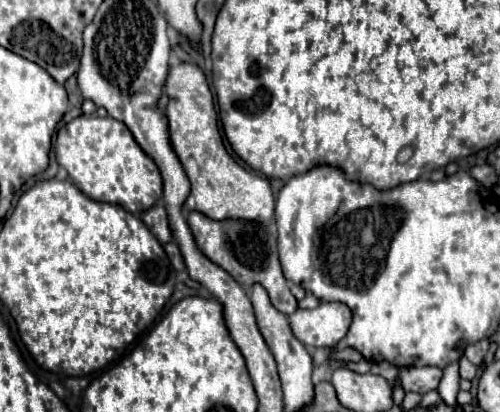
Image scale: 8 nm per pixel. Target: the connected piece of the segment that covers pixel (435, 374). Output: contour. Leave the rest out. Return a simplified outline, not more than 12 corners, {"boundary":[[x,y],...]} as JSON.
{"boundary":[[404,367],[404,391],[428,393],[438,389],[440,367]]}

